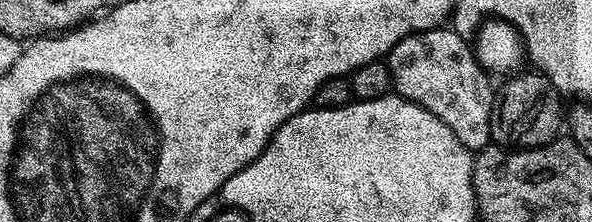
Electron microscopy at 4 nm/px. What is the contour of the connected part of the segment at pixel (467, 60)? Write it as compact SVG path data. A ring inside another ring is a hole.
M441 27L438 29L427 29L421 33L412 33L406 39L402 39L392 48L387 58L392 76L393 90L407 101L418 103L430 115L442 119L454 135L470 151L479 151L492 141L492 98L494 96L494 85L488 82L489 74L483 66L476 61L473 46L465 38L459 37L455 29Z

